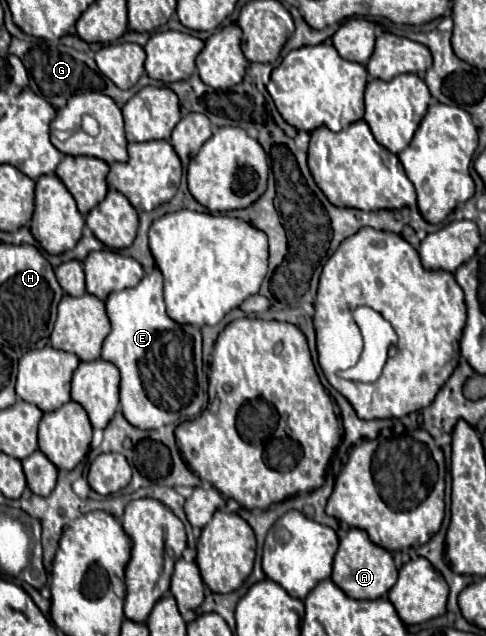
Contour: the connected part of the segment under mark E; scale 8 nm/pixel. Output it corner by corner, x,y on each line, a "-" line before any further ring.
156,268
146,274
138,286
112,292
106,298
106,312
112,322
112,332
102,346
102,358
112,362
120,370
120,408
124,418
138,428
154,430
172,422
196,418
204,408
204,396
208,398
208,378
202,372
202,336
196,326
176,324
164,308
162,298
162,272

